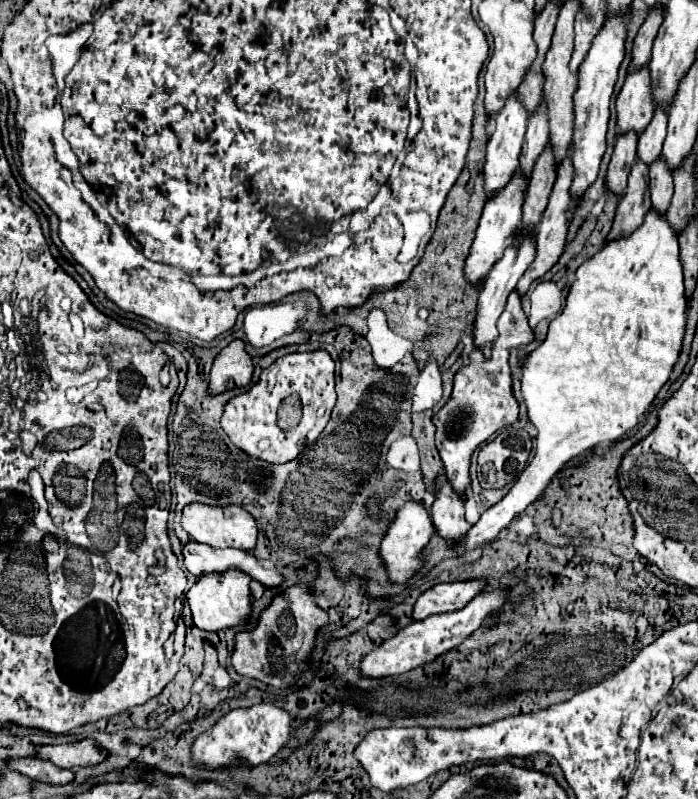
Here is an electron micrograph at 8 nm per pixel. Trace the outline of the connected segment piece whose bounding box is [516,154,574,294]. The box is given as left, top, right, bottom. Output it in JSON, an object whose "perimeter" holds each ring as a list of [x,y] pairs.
{"perimeter":[[[566,154],[566,158],[560,162],[558,166],[558,178],[556,178],[556,184],[552,188],[552,194],[550,194],[550,202],[542,214],[542,220],[538,224],[538,256],[536,260],[532,262],[532,266],[528,268],[528,272],[520,278],[516,290],[520,294],[526,294],[528,286],[542,278],[556,262],[558,258],[562,256],[564,252],[564,244],[566,244],[566,234],[568,234],[568,208],[572,204],[572,196],[570,196],[570,186],[572,186],[572,180],[574,180],[574,170],[572,170],[572,154]]]}

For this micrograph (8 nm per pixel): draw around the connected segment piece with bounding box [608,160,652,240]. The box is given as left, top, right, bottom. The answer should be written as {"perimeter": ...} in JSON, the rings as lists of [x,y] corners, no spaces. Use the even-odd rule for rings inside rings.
{"perimeter":[[[636,160],[628,178],[626,192],[620,198],[608,240],[632,234],[644,222],[644,216],[650,208],[652,204],[648,198],[648,164],[644,166],[642,160]]]}

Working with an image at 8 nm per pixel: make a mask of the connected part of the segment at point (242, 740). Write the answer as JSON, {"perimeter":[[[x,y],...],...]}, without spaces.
{"perimeter":[[[254,704],[250,708],[234,708],[224,714],[210,730],[196,738],[192,758],[206,768],[230,766],[232,762],[248,762],[250,766],[268,762],[278,754],[292,734],[292,716],[288,710],[274,704]]]}

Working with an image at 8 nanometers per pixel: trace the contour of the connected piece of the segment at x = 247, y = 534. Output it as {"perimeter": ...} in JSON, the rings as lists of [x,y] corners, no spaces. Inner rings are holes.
{"perimeter":[[[192,502],[182,510],[182,528],[196,540],[210,544],[214,548],[242,548],[250,550],[256,544],[256,522],[242,506],[210,506],[202,502]]]}

